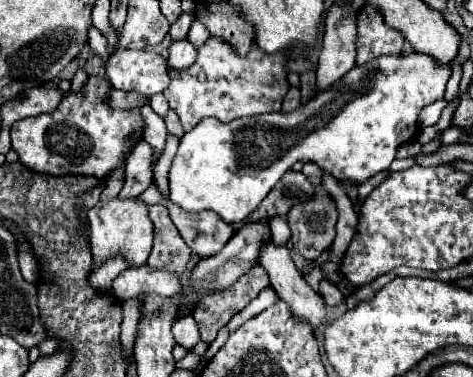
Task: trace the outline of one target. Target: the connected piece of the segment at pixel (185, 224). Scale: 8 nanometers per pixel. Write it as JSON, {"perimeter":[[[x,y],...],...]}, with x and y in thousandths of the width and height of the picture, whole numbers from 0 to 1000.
{"perimeter":[[[351,536],[351,546],[355,546],[359,578],[372,594],[376,615],[385,621],[389,642],[423,684],[452,679],[461,663],[474,658],[474,647],[495,621],[495,605],[444,557],[402,568],[364,536]]]}

